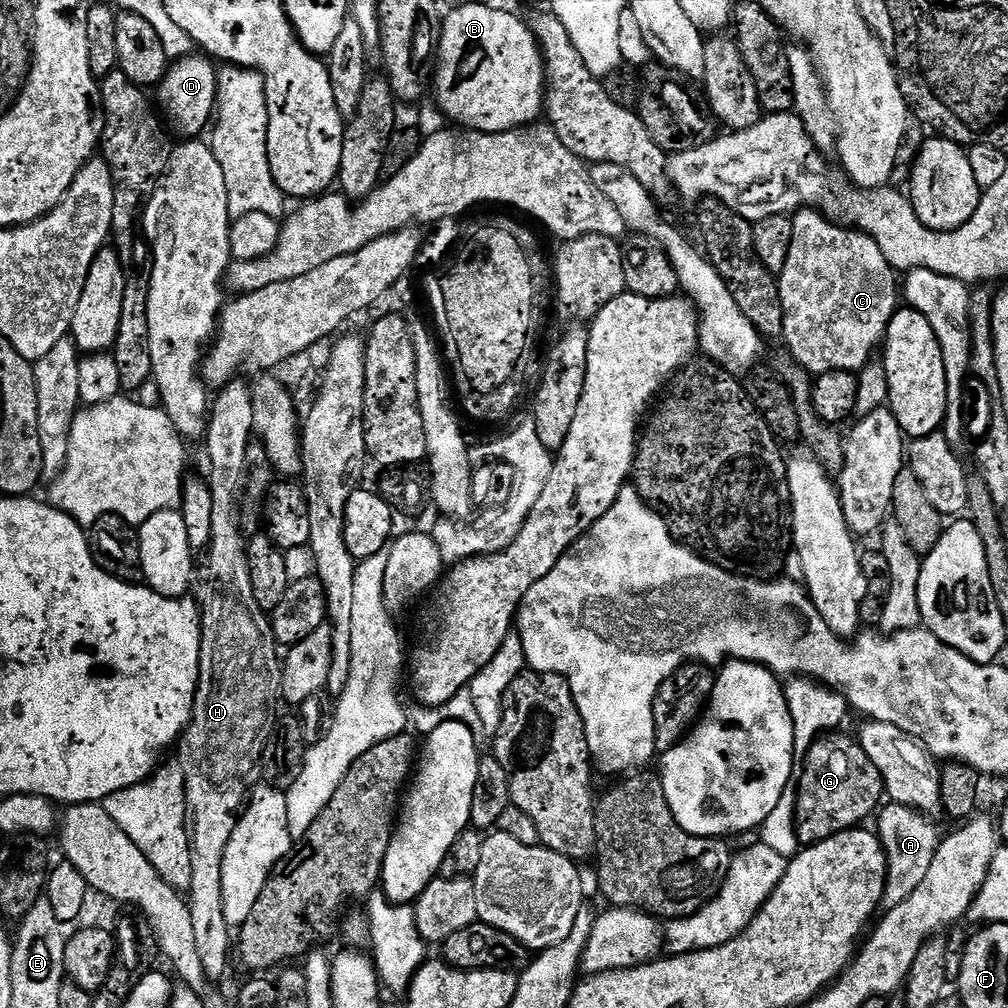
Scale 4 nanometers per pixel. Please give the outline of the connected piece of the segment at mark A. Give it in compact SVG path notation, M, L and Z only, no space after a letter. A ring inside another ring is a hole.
M885 803L875 820L874 828L879 835L880 845L884 847L888 863L882 904L885 909L890 909L901 905L921 885L922 878L934 861L938 835L936 836L936 828L928 821L931 819L925 813L904 804Z

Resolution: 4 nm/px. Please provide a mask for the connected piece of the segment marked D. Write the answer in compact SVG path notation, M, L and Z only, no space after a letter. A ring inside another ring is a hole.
M189 54L179 57L169 67L163 80L160 81L158 87L155 89L155 92L157 91L155 99L158 101L159 111L162 113L167 127L173 133L176 131L180 135L180 138L199 137L201 135L199 132L204 127L207 129L213 123L216 111L217 65L207 55L196 55ZM158 99L160 99L160 104Z

